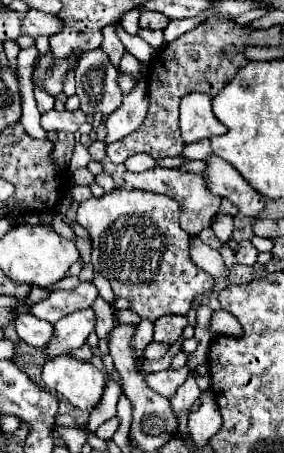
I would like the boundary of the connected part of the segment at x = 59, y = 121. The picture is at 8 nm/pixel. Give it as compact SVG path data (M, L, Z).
M78 109L78 111L50 111L42 115L40 125L46 131L78 131L80 125L86 121L86 115Z

